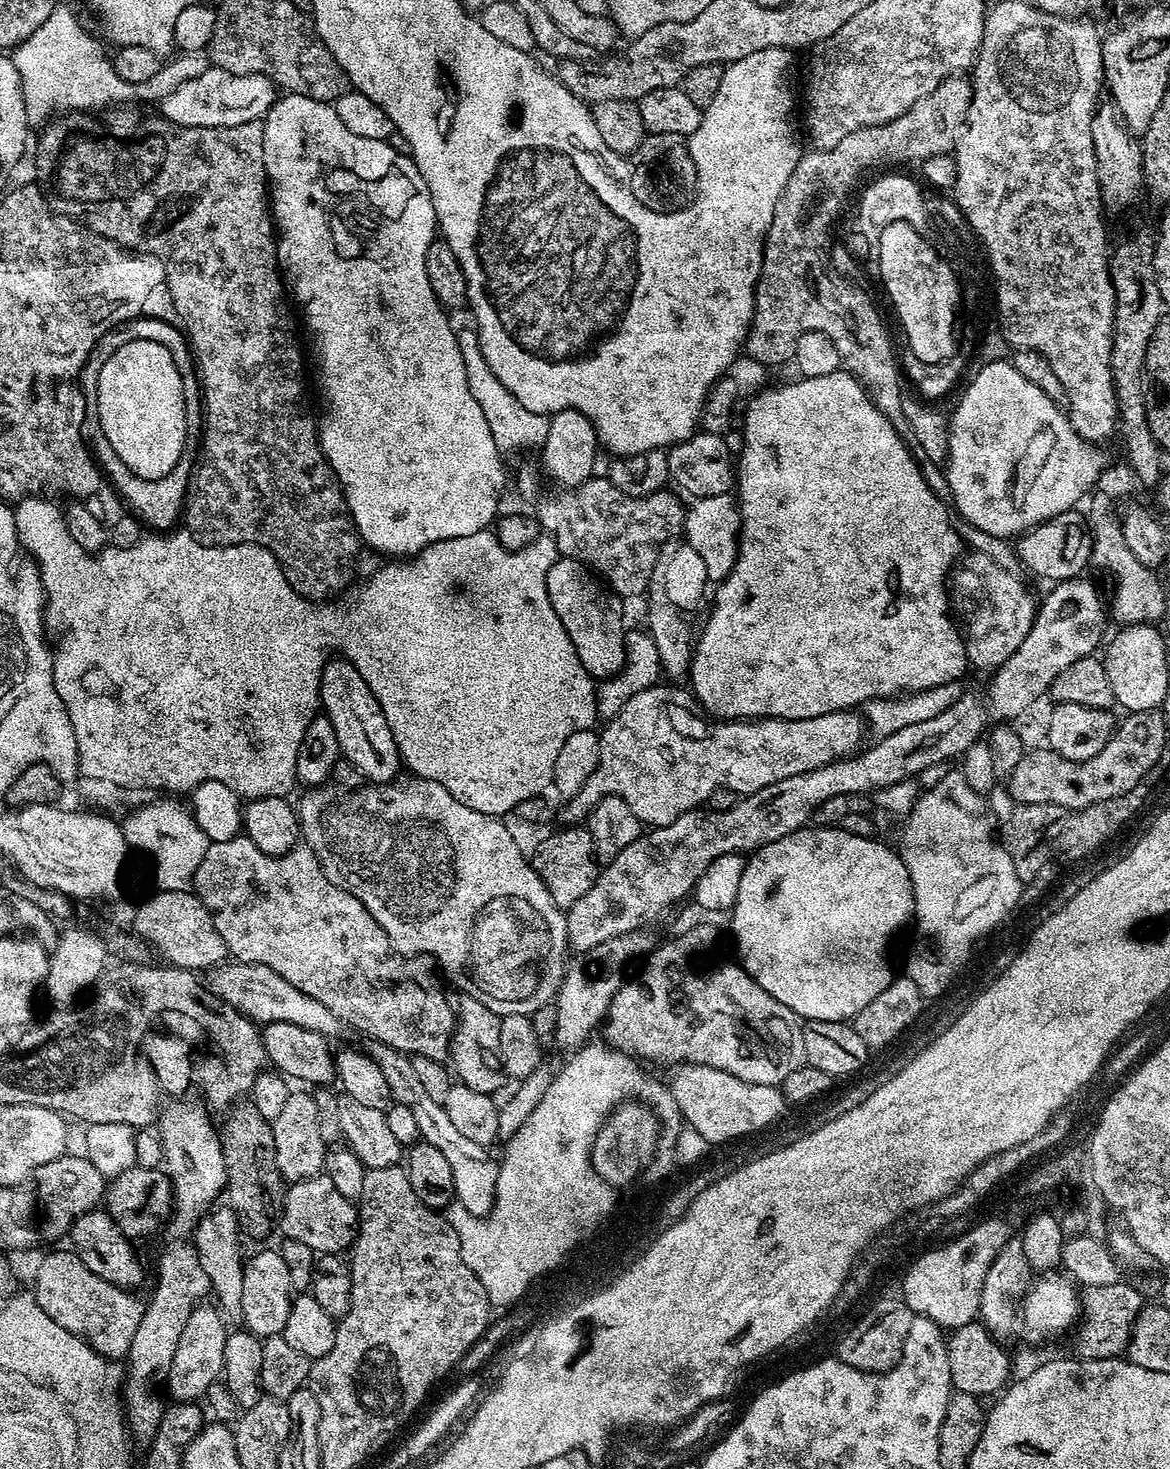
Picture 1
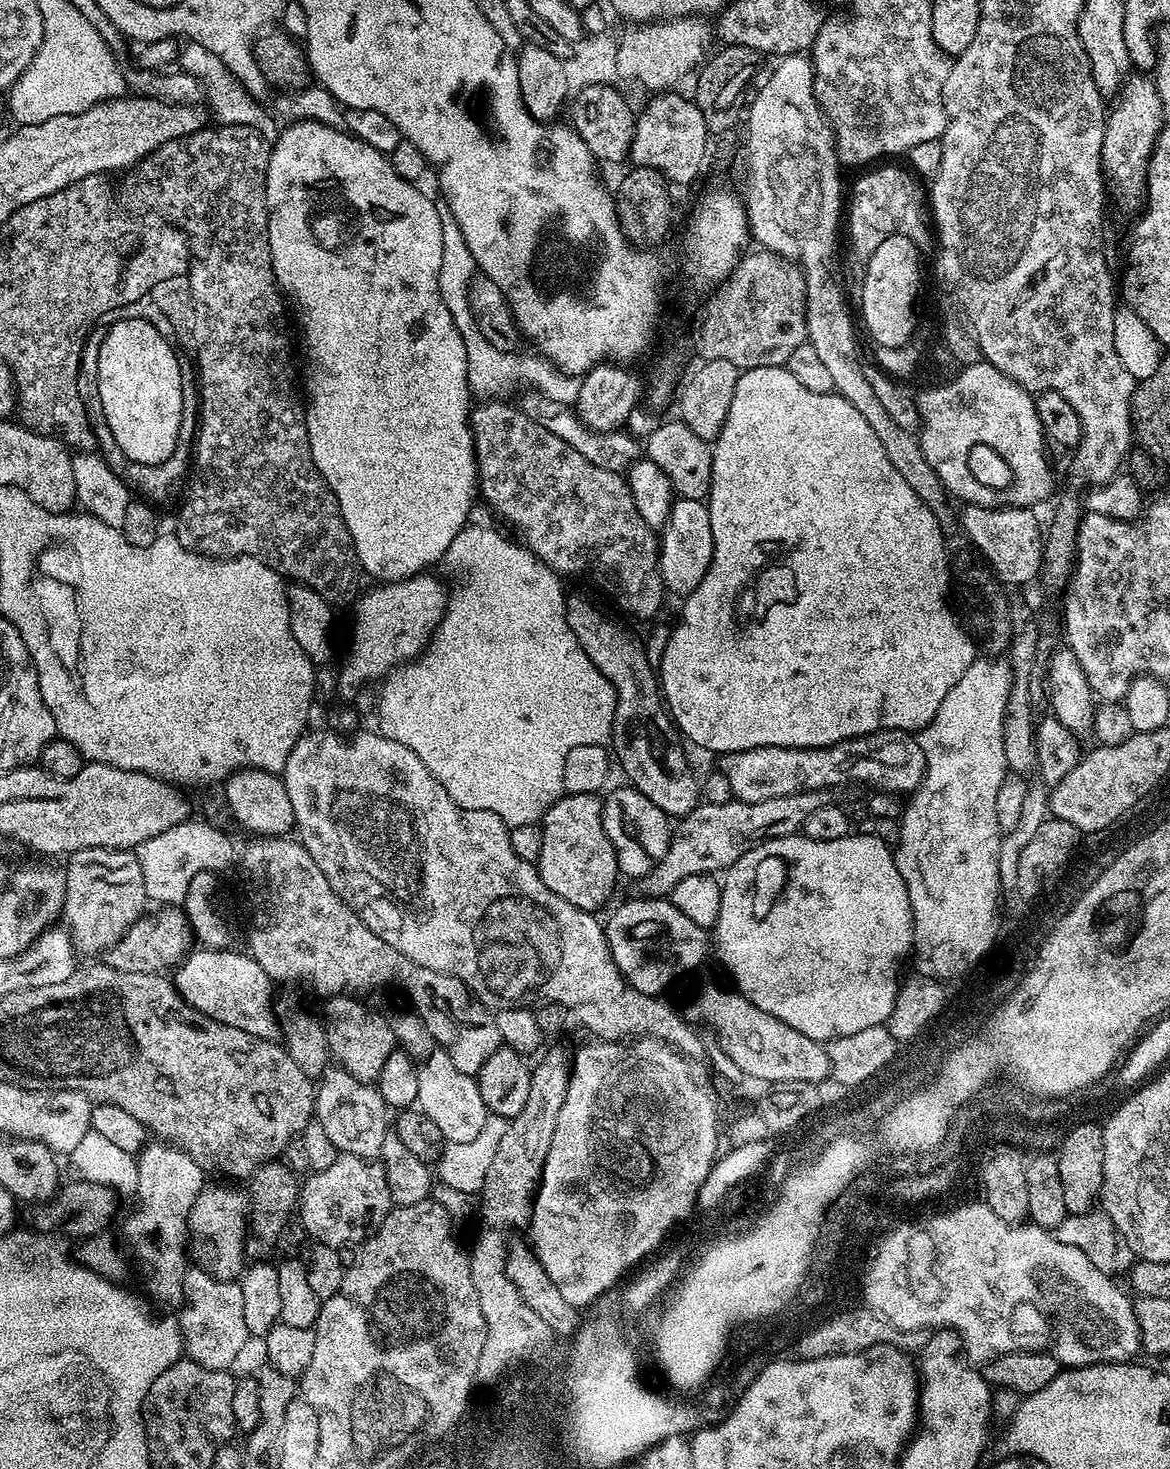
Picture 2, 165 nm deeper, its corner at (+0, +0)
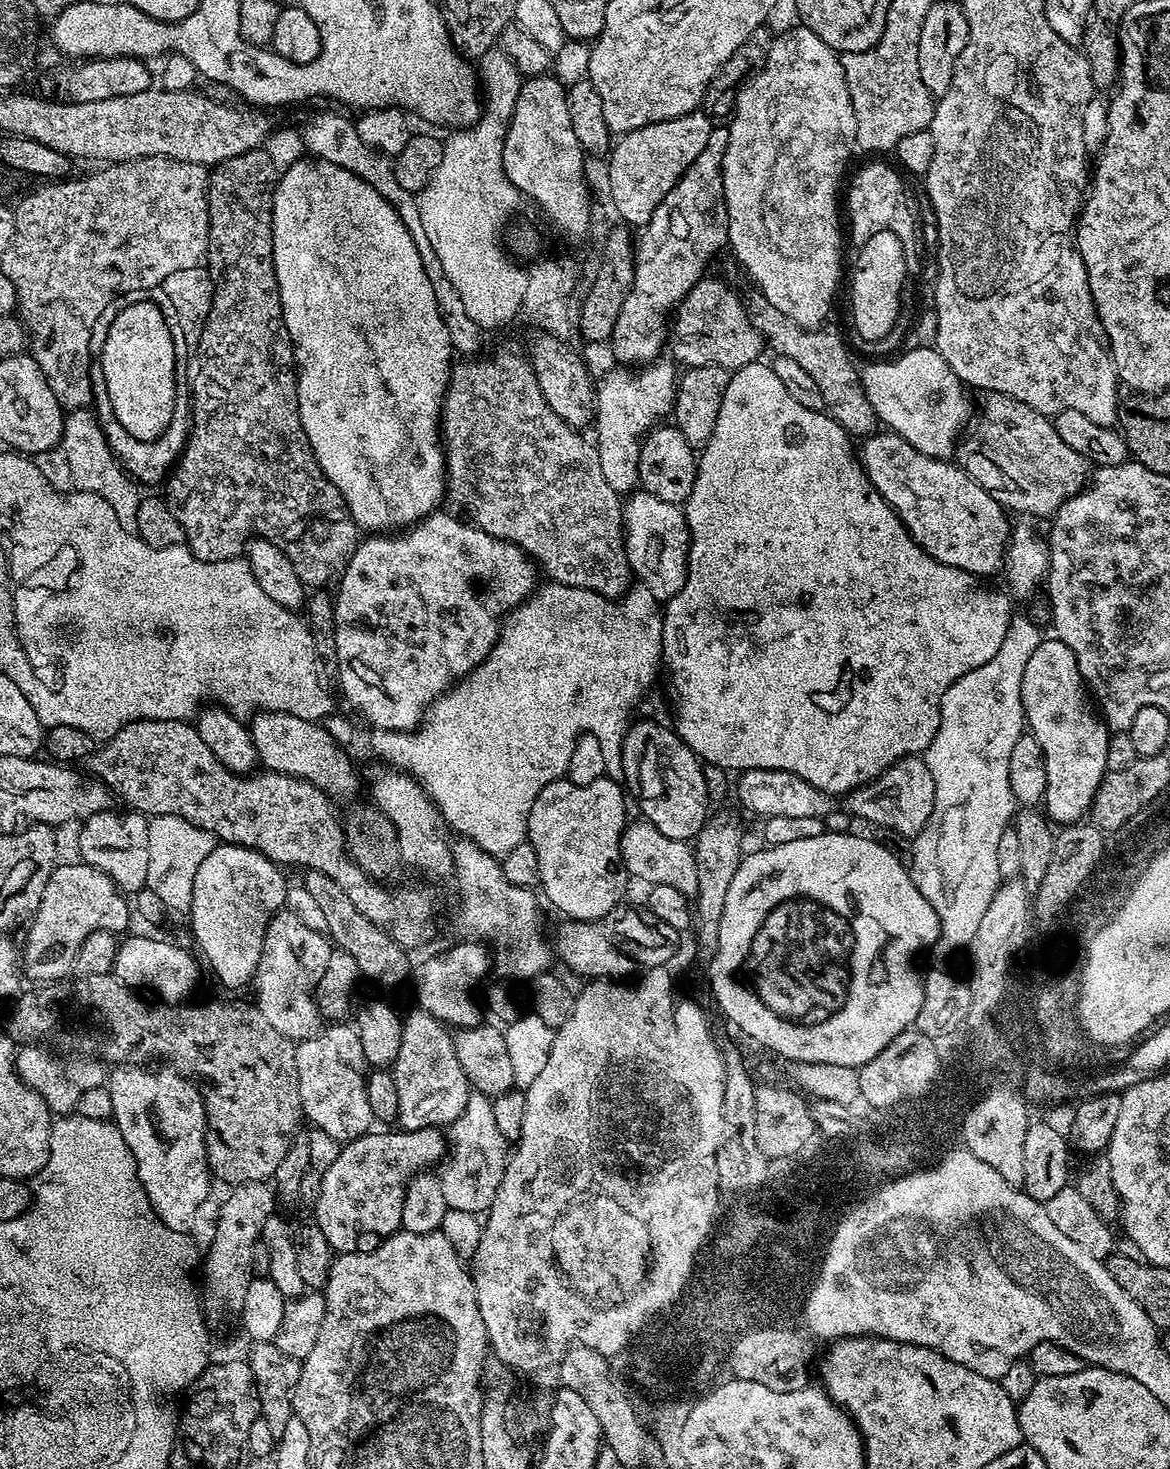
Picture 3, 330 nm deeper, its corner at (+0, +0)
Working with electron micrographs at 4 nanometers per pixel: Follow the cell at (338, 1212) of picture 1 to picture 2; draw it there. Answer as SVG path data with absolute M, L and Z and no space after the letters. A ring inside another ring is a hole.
M340 1154L330 1166L317 1168L311 1174L313 1176L305 1184L303 1181L298 1192L298 1220L317 1244L329 1244L340 1250L343 1244L363 1241L367 1232L380 1229L381 1222L393 1207L384 1166L379 1162Z

